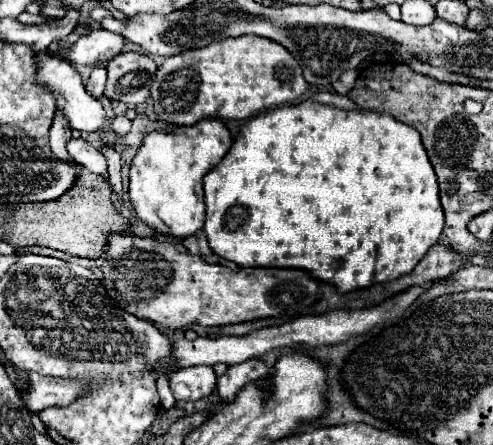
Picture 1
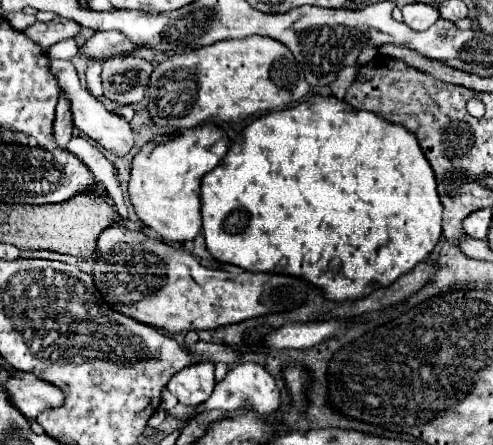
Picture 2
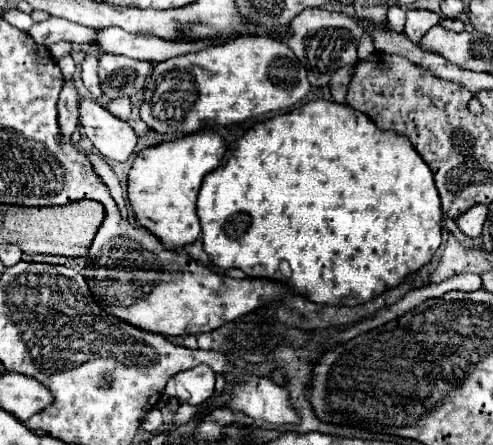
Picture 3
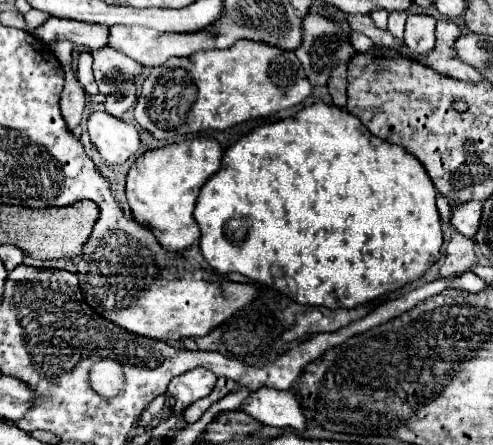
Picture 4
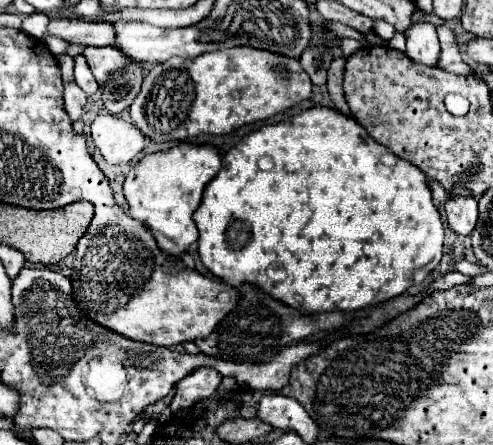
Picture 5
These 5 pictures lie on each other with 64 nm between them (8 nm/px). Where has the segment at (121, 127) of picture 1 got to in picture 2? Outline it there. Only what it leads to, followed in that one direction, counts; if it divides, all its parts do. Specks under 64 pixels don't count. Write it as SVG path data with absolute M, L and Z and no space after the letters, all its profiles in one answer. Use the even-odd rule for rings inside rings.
M50 58L50 72L58 80L58 86L60 86L60 90L64 92L64 96L66 96L66 100L70 104L70 112L72 112L72 118L74 118L74 128L78 128L86 136L94 138L96 142L100 142L106 150L110 150L116 156L128 154L128 150L132 148L132 130L130 130L130 124L120 114L108 112L98 98L94 98L88 90L84 90L80 86L78 74L76 74L76 68L72 66L72 62Z

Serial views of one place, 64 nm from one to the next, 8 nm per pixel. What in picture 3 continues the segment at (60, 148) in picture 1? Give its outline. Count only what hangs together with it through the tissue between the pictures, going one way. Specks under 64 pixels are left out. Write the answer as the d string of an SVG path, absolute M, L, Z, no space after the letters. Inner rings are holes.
M64 82L58 100L58 126L62 140L70 140L70 134L78 126L78 90L74 82Z

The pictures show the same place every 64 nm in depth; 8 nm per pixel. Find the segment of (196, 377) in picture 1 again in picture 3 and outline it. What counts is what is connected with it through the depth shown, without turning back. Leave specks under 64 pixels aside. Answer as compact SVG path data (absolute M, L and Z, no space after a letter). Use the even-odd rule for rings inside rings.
M206 364L194 366L172 376L166 384L158 404L154 408L162 409L170 397L178 398L180 404L202 404L214 394L214 370Z

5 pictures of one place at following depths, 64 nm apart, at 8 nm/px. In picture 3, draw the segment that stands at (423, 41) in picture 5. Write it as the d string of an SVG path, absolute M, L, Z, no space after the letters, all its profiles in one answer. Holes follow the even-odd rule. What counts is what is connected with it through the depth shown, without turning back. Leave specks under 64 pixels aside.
M408 10L404 32L412 42L418 42L422 32L428 32L428 28L432 28L438 20L440 16L432 10Z

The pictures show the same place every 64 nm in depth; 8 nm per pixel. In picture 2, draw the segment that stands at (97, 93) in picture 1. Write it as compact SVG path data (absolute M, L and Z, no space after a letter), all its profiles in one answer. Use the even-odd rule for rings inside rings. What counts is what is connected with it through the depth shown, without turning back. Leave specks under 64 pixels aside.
M96 62L94 64L90 64L88 66L88 70L86 70L86 88L88 88L88 92L92 94L92 96L96 96L96 98L100 98L102 96L102 78L100 78L100 66L96 66Z

